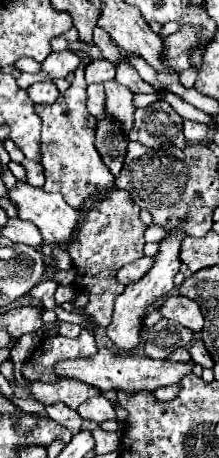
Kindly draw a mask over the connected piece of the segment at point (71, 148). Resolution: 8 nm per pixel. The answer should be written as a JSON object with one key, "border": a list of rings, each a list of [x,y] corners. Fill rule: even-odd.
{"border":[[[82,55],[80,67],[74,71],[74,81],[66,93],[62,93],[52,105],[36,105],[36,113],[42,119],[42,167],[46,175],[44,189],[48,193],[62,193],[66,203],[74,209],[84,207],[90,199],[98,201],[114,189],[114,175],[108,171],[94,147],[94,117],[86,109],[86,81],[84,67],[90,61]]]}

